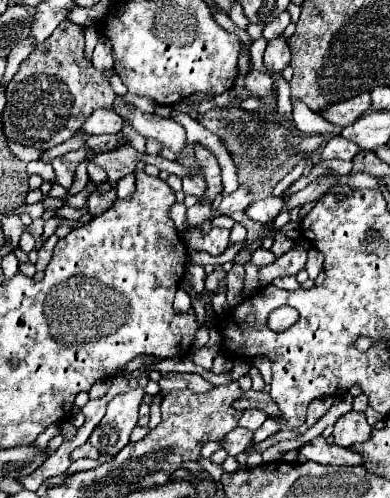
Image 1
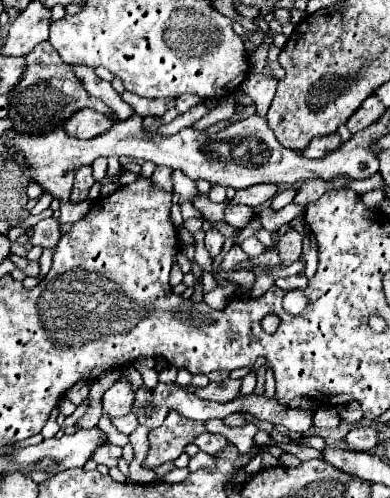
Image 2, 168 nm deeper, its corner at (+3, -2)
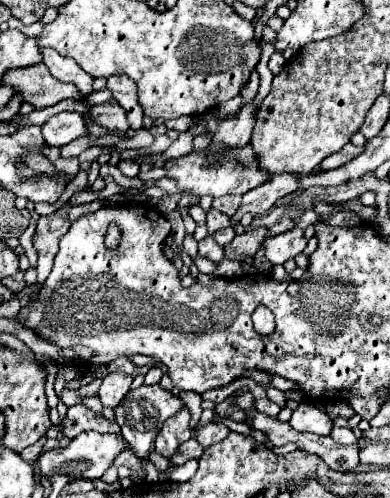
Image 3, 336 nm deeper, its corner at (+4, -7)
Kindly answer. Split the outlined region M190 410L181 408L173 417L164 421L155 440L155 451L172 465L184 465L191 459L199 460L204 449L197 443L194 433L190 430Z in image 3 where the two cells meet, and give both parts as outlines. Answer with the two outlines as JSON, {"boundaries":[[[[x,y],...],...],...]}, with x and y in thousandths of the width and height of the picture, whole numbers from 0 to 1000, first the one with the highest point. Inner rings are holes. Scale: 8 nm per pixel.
{"boundaries":[[[[479,817],[464,819],[444,837],[426,841],[397,884],[400,910],[436,922],[459,894],[490,882],[497,869],[487,863],[487,841],[490,831]]],[[[500,876],[490,882],[479,882],[479,886],[472,886],[464,894],[456,896],[454,904],[446,908],[446,914],[436,918],[433,926],[441,934],[472,934],[477,926],[485,926],[490,922],[510,924],[518,916],[518,910],[523,910],[523,902],[518,896],[513,896],[513,890],[505,890]]]]}

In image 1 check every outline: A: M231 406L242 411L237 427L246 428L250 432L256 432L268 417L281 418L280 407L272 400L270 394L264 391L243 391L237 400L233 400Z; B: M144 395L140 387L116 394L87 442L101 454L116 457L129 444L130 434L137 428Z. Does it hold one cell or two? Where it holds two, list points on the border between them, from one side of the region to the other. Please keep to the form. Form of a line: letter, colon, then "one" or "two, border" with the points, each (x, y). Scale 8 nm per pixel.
A: two, border (242, 411), (244, 409), (256, 408), (268, 416)
B: one

